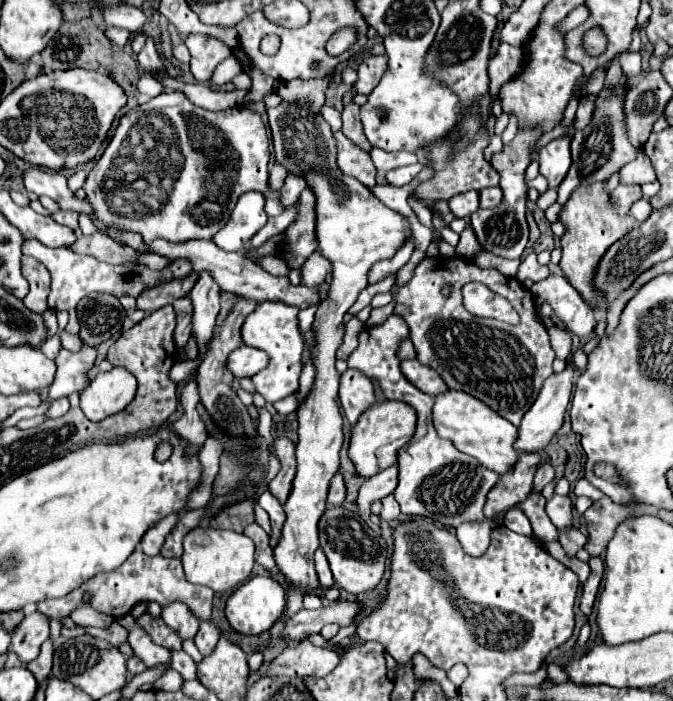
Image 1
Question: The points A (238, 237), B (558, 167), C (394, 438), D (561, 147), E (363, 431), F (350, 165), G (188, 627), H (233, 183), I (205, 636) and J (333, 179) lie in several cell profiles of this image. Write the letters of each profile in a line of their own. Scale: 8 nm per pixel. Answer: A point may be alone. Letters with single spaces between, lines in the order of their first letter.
A
B D
C E
F
G
H
I
J

